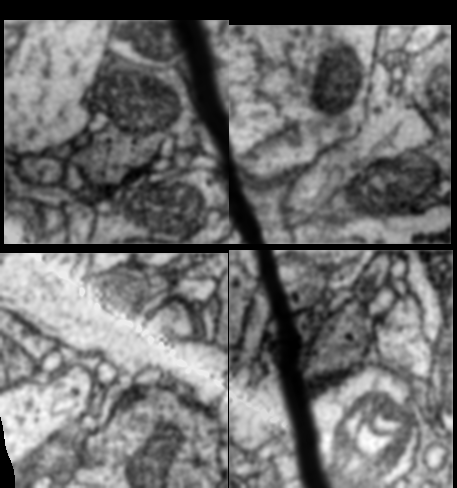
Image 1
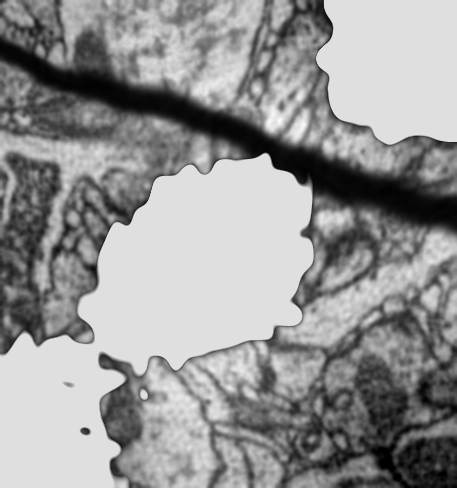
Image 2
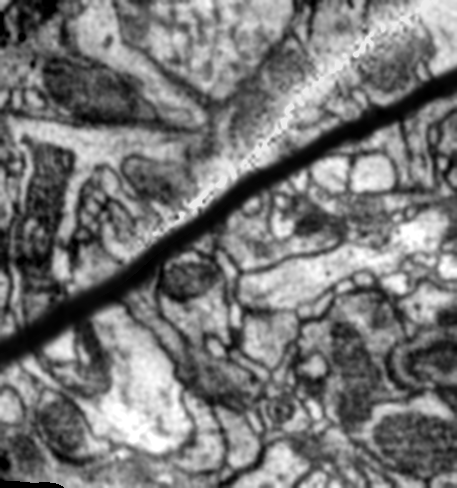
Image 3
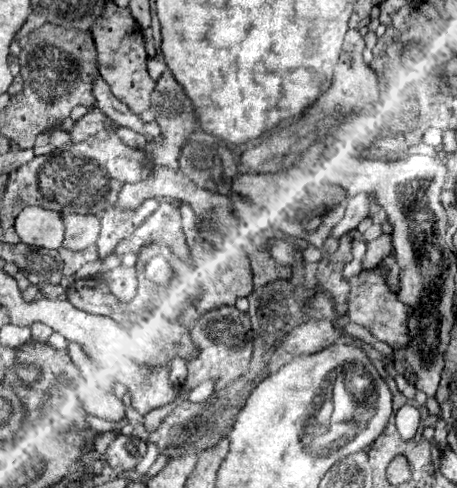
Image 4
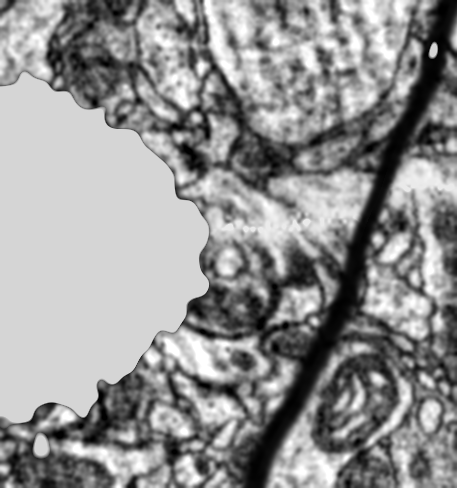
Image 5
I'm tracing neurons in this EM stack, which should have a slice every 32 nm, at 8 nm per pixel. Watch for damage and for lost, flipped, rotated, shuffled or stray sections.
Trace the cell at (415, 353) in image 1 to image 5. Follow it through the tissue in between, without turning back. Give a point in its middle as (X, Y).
(405, 311)

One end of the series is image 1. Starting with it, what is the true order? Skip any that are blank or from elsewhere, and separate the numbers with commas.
1, 2, 3, 4, 5

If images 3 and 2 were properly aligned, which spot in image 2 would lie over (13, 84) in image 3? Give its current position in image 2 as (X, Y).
(0, 107)

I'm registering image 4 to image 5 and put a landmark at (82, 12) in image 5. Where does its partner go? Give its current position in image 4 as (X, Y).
(39, 15)

